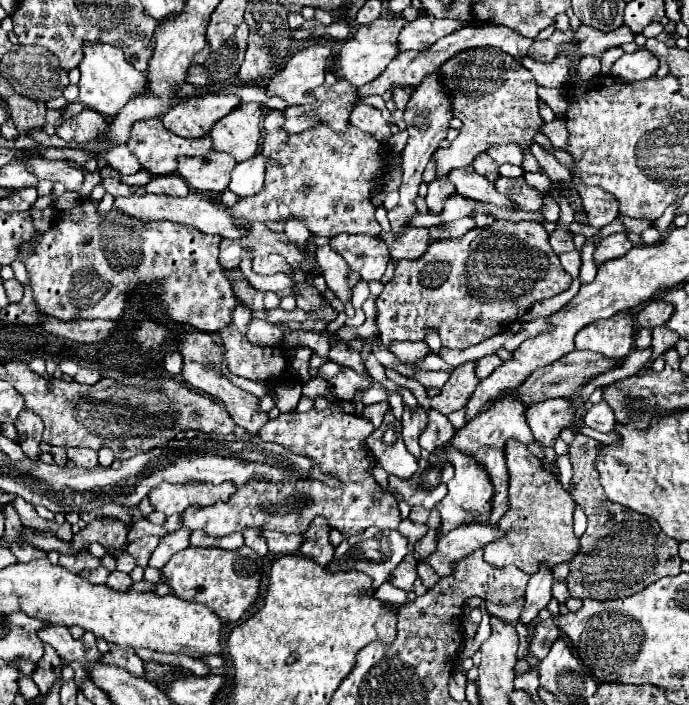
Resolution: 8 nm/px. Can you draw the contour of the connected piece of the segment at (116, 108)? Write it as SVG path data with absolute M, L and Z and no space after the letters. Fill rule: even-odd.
M88 44L88 48L84 48L84 60L80 64L80 72L82 78L78 82L80 88L78 100L104 116L116 116L128 100L148 90L146 76L138 72L132 64L128 64L128 60L124 60L120 48L110 44Z

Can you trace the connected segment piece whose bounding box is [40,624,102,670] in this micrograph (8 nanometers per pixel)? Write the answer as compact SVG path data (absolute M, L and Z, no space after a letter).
M48 624L48 628L44 628L44 632L40 632L40 640L48 646L52 646L58 656L62 658L62 662L72 664L78 662L84 666L84 670L90 668L90 664L98 662L102 658L102 654L96 648L96 640L92 636L92 632L86 632L82 640L74 640L68 632L68 628L60 628L58 624Z

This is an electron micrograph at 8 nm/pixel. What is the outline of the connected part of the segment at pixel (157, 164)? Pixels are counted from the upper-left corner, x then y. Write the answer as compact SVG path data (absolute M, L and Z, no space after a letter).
M150 118L150 120L136 122L132 126L126 146L138 158L138 162L142 164L144 170L148 170L156 176L166 176L166 174L172 174L176 170L176 162L180 156L204 156L204 152L210 152L212 140L208 140L208 136L204 136L204 140L184 140L184 138L172 134L170 130L166 130L162 126L160 118Z

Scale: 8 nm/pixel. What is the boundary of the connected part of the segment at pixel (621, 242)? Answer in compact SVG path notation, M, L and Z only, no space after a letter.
M618 232L618 234L606 236L606 238L602 238L598 242L598 248L594 252L594 262L596 262L596 266L600 266L600 264L604 264L608 260L624 256L630 248L632 248L632 242L628 240L626 232Z

